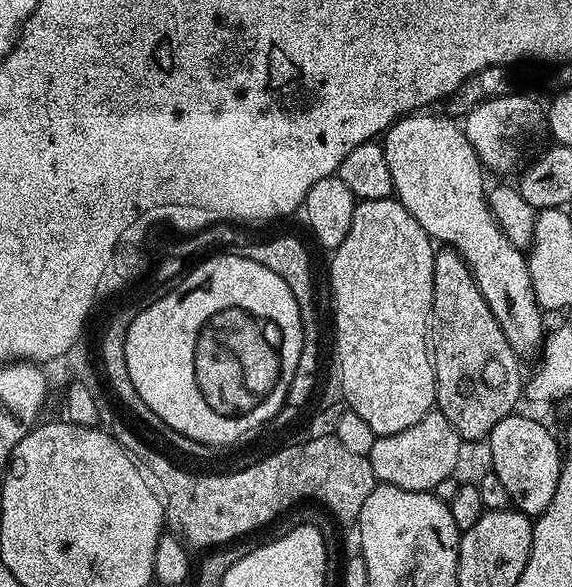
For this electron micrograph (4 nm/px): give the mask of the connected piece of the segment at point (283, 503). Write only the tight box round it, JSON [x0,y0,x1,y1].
[105,415,377,552]

